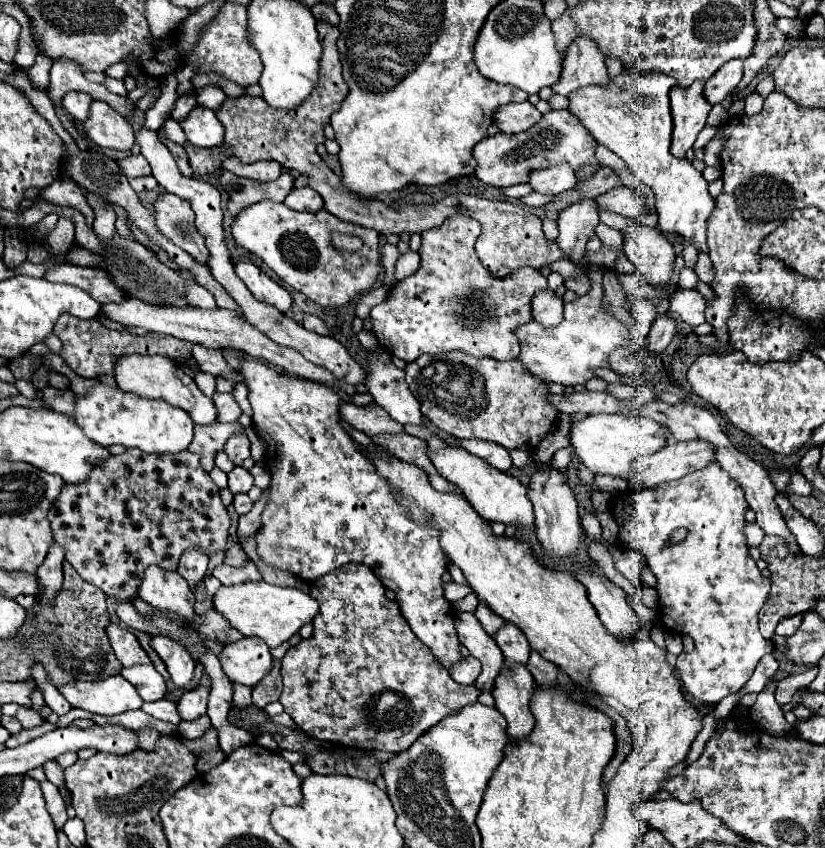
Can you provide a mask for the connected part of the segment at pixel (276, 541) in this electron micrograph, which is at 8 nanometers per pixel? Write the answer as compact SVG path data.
M245 361L241 373L249 387L253 407L253 425L267 443L267 467L271 471L271 497L263 511L263 525L257 531L257 553L267 565L289 571L303 581L315 581L347 563L367 565L381 583L395 591L403 617L413 633L433 651L443 667L461 659L459 639L453 625L451 603L443 597L441 575L447 569L447 557L441 551L439 535L427 523L413 521L391 495L389 483L377 475L373 463L363 457L349 433L339 425L339 395L325 385L301 379L289 379L271 367Z

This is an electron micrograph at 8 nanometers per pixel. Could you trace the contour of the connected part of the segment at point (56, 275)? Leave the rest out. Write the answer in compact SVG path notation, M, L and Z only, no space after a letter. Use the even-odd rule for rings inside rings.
M59 263L59 265L53 265L51 269L47 269L47 273L43 277L47 281L55 281L55 283L79 285L79 289L91 293L91 297L95 297L95 301L99 301L101 305L103 303L119 303L119 301L127 299L127 295L111 283L107 273L101 269L95 269L95 267L79 267L79 265Z

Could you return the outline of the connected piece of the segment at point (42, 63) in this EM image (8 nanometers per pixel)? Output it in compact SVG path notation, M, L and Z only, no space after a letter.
M37 55L37 63L27 69L27 77L31 81L31 85L37 89L37 91L45 91L47 85L49 85L49 69L51 69L51 61L43 55Z

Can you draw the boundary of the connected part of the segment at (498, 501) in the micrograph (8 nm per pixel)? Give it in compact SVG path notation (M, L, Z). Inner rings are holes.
M427 445L425 453L429 455L431 463L439 471L439 475L443 475L449 483L457 485L463 491L465 499L473 505L473 509L483 519L501 521L505 525L523 525L523 527L535 529L535 515L533 515L531 501L527 499L527 487L521 485L515 477L511 477L511 475L507 475L507 473L503 473L499 469L493 469L481 457L475 457L475 455L467 453L461 447L447 445L445 449L431 451L429 445Z

